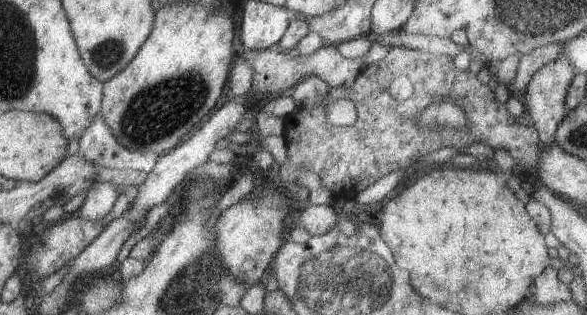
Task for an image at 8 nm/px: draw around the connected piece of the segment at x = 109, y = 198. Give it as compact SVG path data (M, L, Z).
M95 182L95 187L87 190L83 205L79 209L80 217L87 221L97 221L105 216L115 204L117 191L111 183Z

